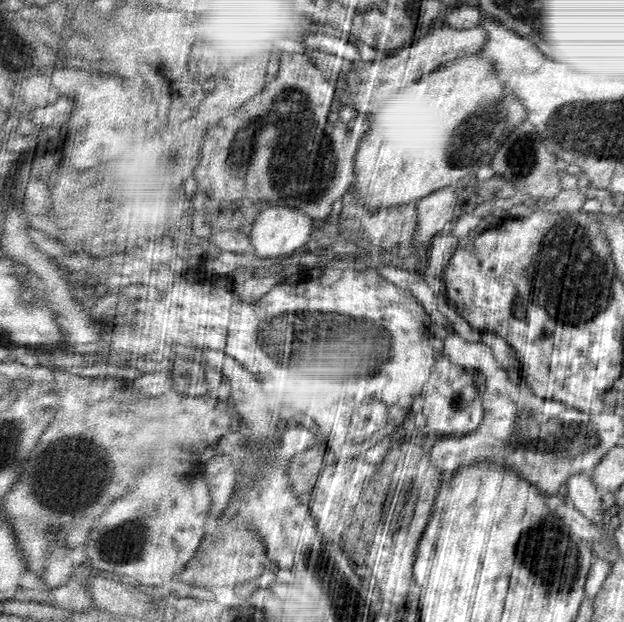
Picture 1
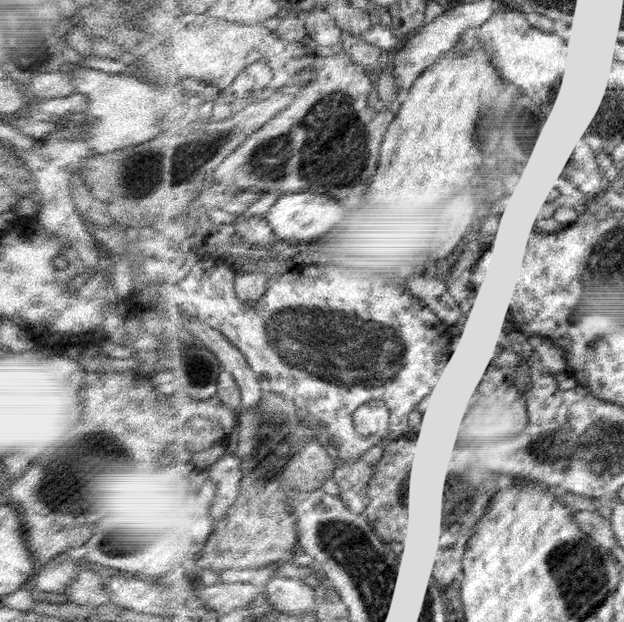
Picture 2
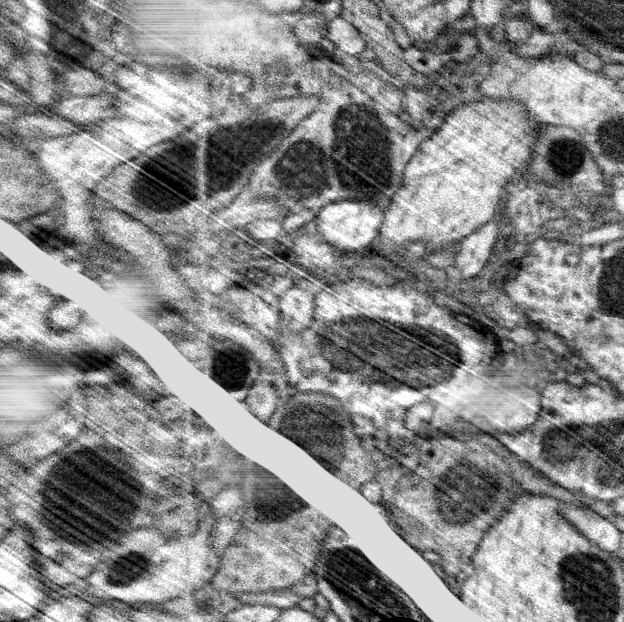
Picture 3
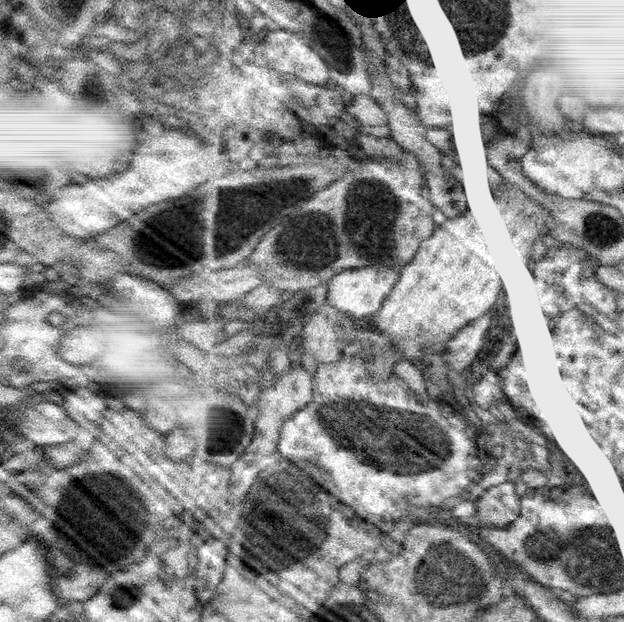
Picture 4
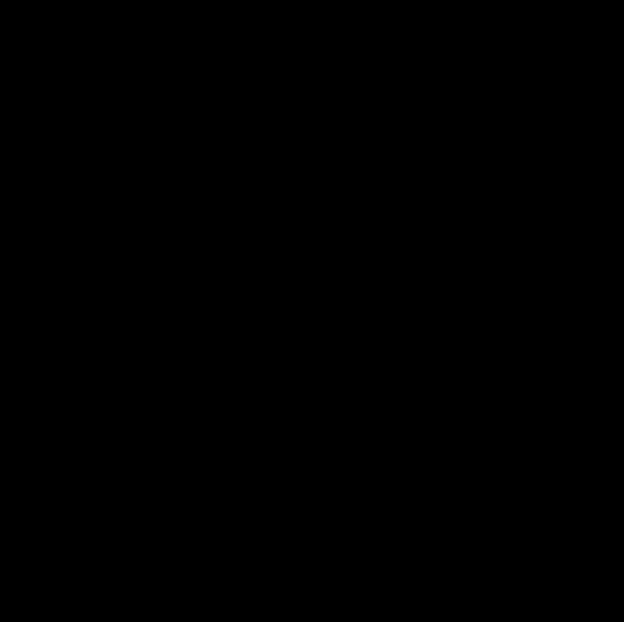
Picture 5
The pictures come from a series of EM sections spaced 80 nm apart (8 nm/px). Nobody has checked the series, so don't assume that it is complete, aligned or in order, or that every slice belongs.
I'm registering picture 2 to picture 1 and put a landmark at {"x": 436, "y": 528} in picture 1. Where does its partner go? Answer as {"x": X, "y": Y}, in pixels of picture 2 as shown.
{"x": 481, "y": 525}

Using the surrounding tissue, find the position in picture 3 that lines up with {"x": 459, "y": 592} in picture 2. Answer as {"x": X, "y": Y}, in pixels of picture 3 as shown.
{"x": 463, "y": 593}

